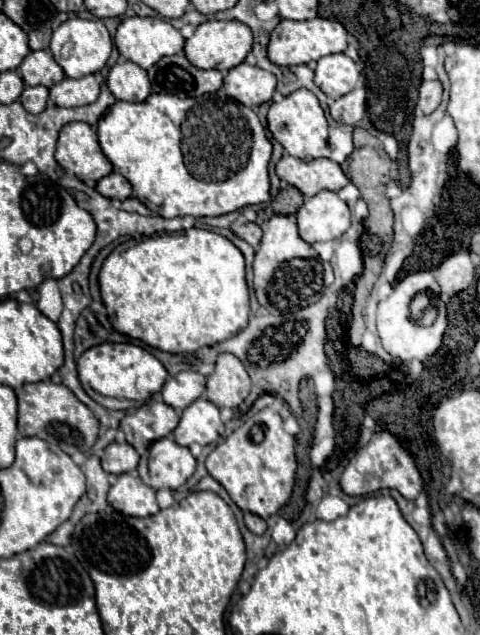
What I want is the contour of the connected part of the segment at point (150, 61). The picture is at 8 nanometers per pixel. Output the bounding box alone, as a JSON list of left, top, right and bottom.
[115,17,183,69]

